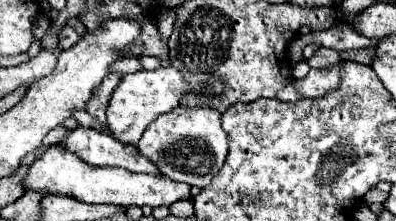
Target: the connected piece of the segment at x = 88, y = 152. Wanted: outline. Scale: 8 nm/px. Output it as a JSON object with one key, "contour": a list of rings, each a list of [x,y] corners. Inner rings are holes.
{"contour":[[[79,125],[73,131],[67,131],[67,137],[63,137],[57,145],[75,153],[81,161],[93,167],[121,167],[135,173],[159,175],[157,167],[153,167],[153,163],[149,163],[137,147],[125,147],[125,143],[117,143],[111,135],[99,133],[91,127]]]}

